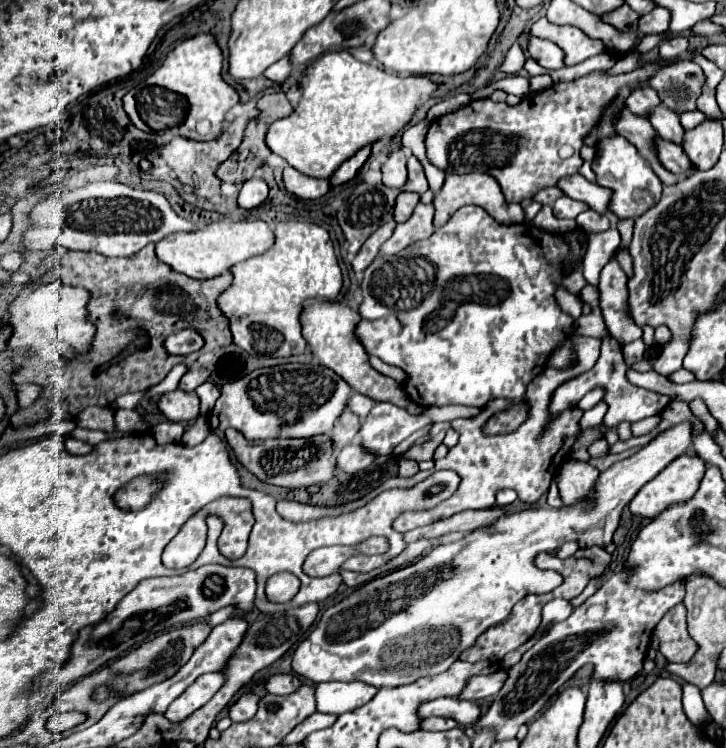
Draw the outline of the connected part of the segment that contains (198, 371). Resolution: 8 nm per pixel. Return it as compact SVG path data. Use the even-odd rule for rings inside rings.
M190 368L190 370L182 376L178 388L184 390L184 392L194 392L194 390L196 390L200 384L204 384L208 378L210 378L210 374L208 374L206 368Z

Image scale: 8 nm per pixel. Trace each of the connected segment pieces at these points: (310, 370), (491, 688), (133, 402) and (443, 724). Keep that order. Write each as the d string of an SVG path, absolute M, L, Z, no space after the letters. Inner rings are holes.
M282 364L260 368L244 378L224 384L210 416L212 430L234 428L250 442L268 438L312 438L328 434L346 408L348 384L320 364Z
M494 672L494 674L486 674L486 676L484 674L470 676L464 690L456 698L458 700L470 700L470 702L492 698L502 688L504 678L506 678L504 672Z
M136 392L136 394L124 394L120 398L116 398L116 408L126 408L126 410L134 410L140 400L142 400L144 392Z
M424 718L420 722L420 730L430 730L430 732L438 732L438 730L450 730L456 728L458 724L450 718Z

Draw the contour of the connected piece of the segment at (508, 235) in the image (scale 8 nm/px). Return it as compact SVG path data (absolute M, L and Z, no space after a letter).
M464 206L442 228L438 228L430 238L420 240L420 242L404 248L402 252L394 254L394 256L376 258L366 268L364 280L362 280L362 304L358 308L362 320L356 326L356 336L358 336L360 344L366 348L366 352L370 356L378 356L386 364L398 366L398 368L402 368L406 372L408 382L412 382L412 402L418 404L418 406L428 408L428 406L462 404L462 406L476 406L476 408L480 408L480 404L486 404L490 398L506 398L506 400L510 400L510 406L506 410L500 410L498 414L494 414L492 420L488 420L484 424L484 428L482 428L484 434L488 434L488 436L510 434L516 428L520 428L520 424L524 424L528 420L530 406L528 406L528 402L524 398L524 392L526 392L528 384L544 370L546 360L550 358L550 354L566 338L570 338L574 334L574 320L560 310L560 306L554 300L554 290L556 290L556 284L562 284L572 294L578 294L580 288L584 288L586 280L582 276L582 270L574 270L570 274L564 274L562 262L564 262L566 254L568 254L568 246L566 246L566 242L558 234L550 234L550 232L538 230L534 226L532 226L532 234L530 234L530 226L526 226L526 224L504 226L504 224L494 222L494 218L484 214L484 210L480 210L478 206Z

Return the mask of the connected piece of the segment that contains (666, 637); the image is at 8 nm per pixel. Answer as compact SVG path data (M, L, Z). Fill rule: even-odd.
M676 604L658 622L654 636L660 640L660 654L669 662L689 662L698 650L686 630L686 608L682 604Z

